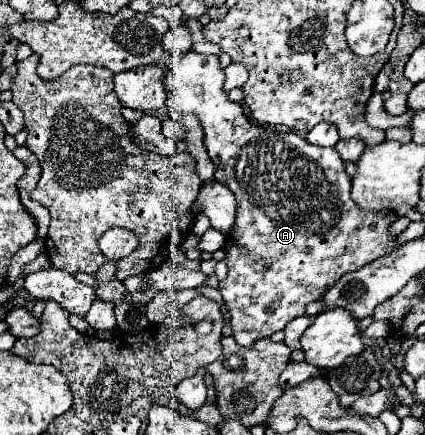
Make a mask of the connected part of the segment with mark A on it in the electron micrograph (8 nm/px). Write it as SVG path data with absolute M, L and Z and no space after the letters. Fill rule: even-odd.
M186 52L186 54L180 54L178 56L180 60L172 66L168 66L164 70L164 84L166 84L166 90L168 90L168 108L176 110L176 112L190 112L190 114L196 114L202 122L202 128L204 128L204 144L208 148L208 156L212 158L216 170L214 170L214 178L222 184L226 184L234 196L236 196L236 202L238 202L238 218L236 218L236 226L234 230L226 236L226 246L224 246L224 252L228 256L226 264L228 264L228 276L224 282L220 282L220 294L224 298L224 304L226 304L226 310L230 314L230 324L232 324L232 332L234 332L234 340L240 344L240 346L252 346L256 340L260 338L266 338L270 334L274 334L276 330L284 330L284 326L292 320L292 318L298 318L298 316L304 316L304 310L310 302L316 302L316 300L322 300L326 290L330 286L334 286L334 282L338 282L344 274L356 271L370 262L374 262L378 256L382 254L388 254L392 250L398 248L396 244L396 238L388 236L388 226L392 224L392 212L390 210L380 210L380 212L368 212L368 210L362 210L356 202L350 202L350 176L346 174L344 170L344 162L342 158L338 156L338 152L334 148L320 148L320 146L314 146L310 142L306 142L302 136L298 136L296 132L292 130L268 130L266 126L260 126L260 124L254 124L246 118L242 106L238 102L230 102L226 98L226 92L222 90L222 84L224 84L224 72L220 68L220 62L218 62L218 56L206 56L206 54L198 54L198 52Z

